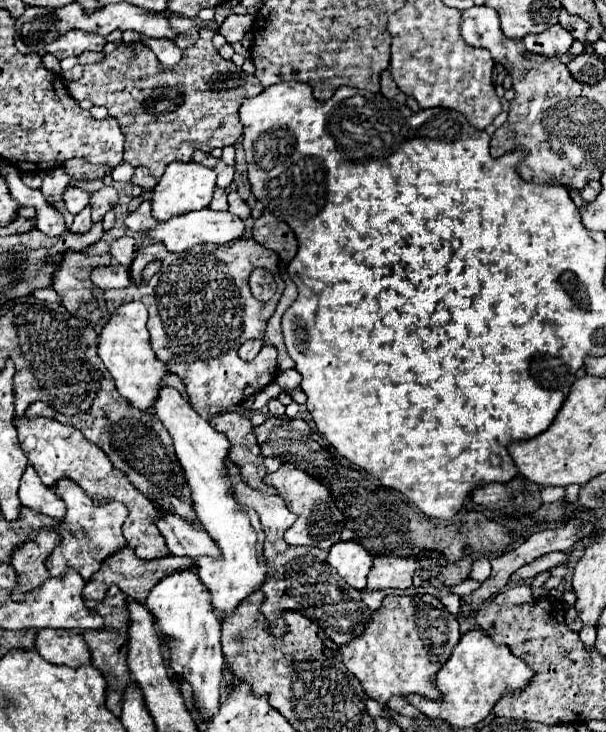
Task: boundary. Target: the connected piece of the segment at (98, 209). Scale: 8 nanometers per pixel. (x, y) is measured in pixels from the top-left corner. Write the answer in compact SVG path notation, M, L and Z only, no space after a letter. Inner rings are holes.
M105 186L103 190L95 192L91 196L91 208L93 208L93 222L99 222L103 220L103 216L117 204L119 200L119 194L113 186Z

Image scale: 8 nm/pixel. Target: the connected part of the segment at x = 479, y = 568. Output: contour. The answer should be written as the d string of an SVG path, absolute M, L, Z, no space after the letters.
M481 556L479 560L475 560L473 562L473 570L471 570L471 578L475 578L475 580L479 580L479 582L483 582L487 576L489 576L489 572L491 572L491 564L489 564L489 556L485 558L485 556Z

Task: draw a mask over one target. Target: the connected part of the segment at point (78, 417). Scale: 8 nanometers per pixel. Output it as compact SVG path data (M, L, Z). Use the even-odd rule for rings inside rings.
M105 376L101 380L101 388L97 390L89 414L79 412L75 416L63 416L43 402L33 402L27 408L27 416L57 418L59 422L79 428L93 444L99 444L103 448L111 464L117 470L125 472L131 484L139 488L149 500L157 504L165 504L165 508L173 508L173 512L185 516L191 524L197 526L197 522L193 520L193 508L189 504L189 488L185 488L185 478L181 476L181 468L177 468L177 458L173 456L173 444L169 432L151 412L137 410L123 396L119 396L111 378Z

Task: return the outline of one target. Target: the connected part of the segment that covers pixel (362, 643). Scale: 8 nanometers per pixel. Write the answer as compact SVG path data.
M385 596L383 606L365 622L365 630L339 646L339 658L377 702L387 704L393 694L421 694L439 700L441 692L435 686L435 674L449 658L459 636L457 616L449 614L437 596Z

